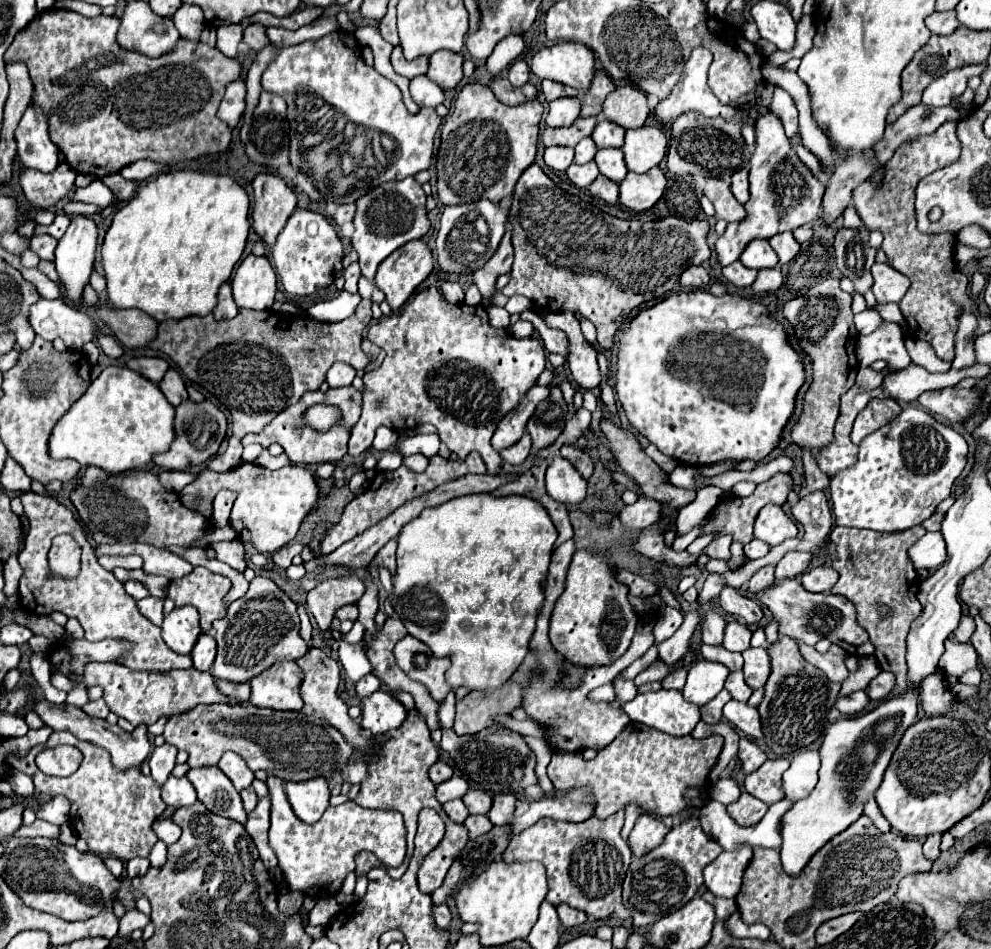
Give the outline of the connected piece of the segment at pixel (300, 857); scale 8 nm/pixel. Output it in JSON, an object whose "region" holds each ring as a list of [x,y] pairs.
{"region":[[[270,775],[266,783],[268,783],[268,789],[270,789],[270,799],[272,799],[270,845],[272,845],[272,849],[278,857],[278,867],[280,867],[290,891],[300,891],[304,895],[318,895],[318,893],[314,893],[314,889],[320,887],[320,885],[330,885],[330,883],[334,885],[334,889],[340,889],[346,875],[354,873],[354,857],[362,849],[372,851],[388,867],[400,867],[404,863],[404,857],[406,857],[406,829],[404,829],[404,821],[402,821],[400,813],[382,811],[382,809],[366,809],[366,807],[360,807],[354,801],[346,801],[338,807],[330,805],[320,821],[308,825],[308,823],[302,823],[292,813],[292,809],[288,805],[288,799],[284,797],[284,781]]]}

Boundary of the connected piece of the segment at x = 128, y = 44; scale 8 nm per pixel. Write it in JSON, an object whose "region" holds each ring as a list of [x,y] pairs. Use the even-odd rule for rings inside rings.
{"region":[[[130,1],[120,19],[118,41],[128,51],[160,57],[170,53],[180,39],[172,19],[152,13],[146,1]]]}

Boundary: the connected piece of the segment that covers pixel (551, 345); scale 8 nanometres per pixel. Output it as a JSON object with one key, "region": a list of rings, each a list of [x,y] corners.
{"region":[[[524,311],[524,313],[520,313],[520,319],[530,321],[534,325],[534,329],[540,333],[540,339],[542,339],[546,351],[560,353],[564,359],[568,359],[568,347],[570,345],[568,345],[568,335],[564,331],[546,327],[546,323],[542,321],[542,317],[536,311]]]}

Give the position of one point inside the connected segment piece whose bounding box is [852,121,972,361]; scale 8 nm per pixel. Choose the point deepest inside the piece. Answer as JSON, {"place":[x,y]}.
{"place":[926,260]}

